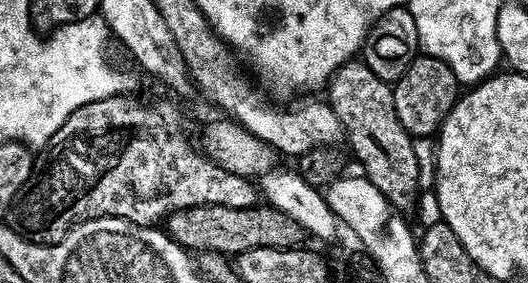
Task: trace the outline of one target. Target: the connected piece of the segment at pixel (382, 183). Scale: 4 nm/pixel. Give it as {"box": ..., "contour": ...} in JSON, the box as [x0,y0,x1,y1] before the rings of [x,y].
{"box":[328,58,418,210],"contour":[[[355,58],[341,64],[332,73],[328,81],[330,97],[328,103],[334,117],[338,120],[338,127],[344,133],[346,140],[350,143],[350,148],[354,151],[354,156],[358,159],[361,171],[367,180],[372,182],[388,198],[388,202],[393,208],[407,210],[414,204],[414,195],[418,192],[418,152],[414,149],[415,137],[400,126],[400,118],[396,118],[396,106],[394,105],[394,90],[387,81],[376,78],[372,74],[370,67],[361,59]]]}

